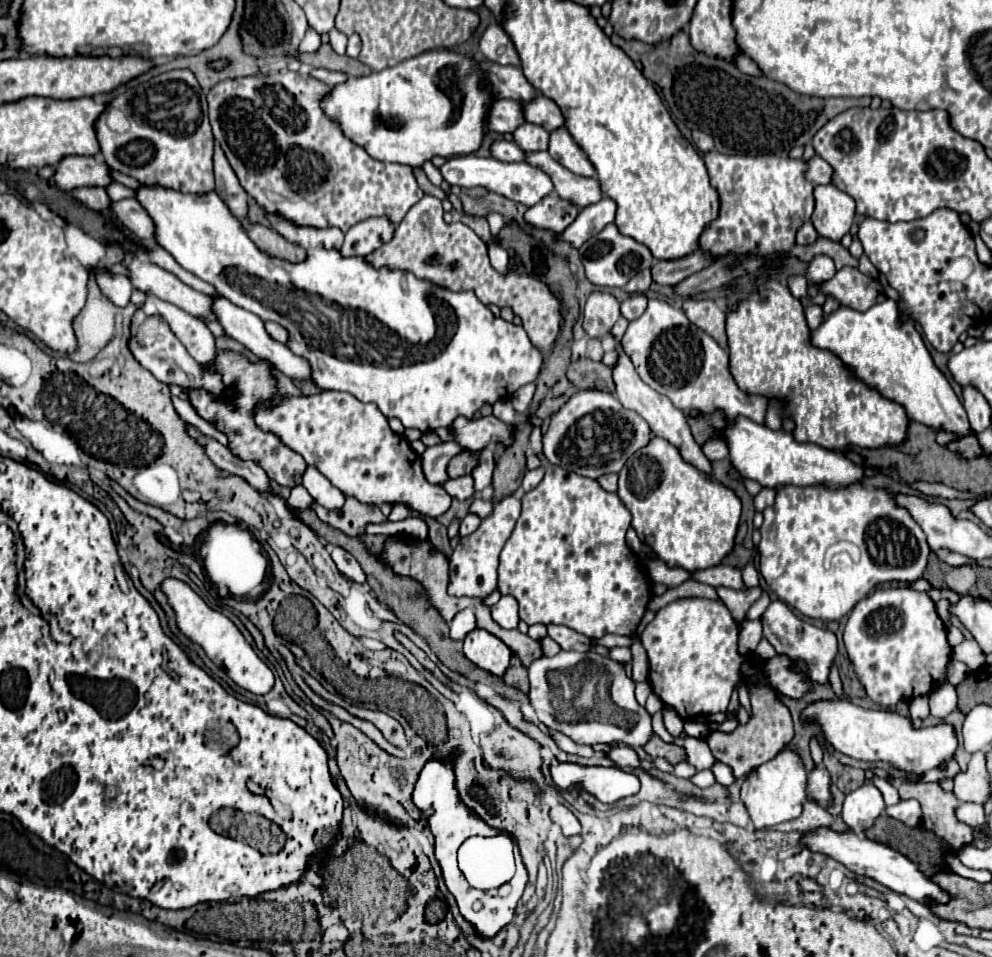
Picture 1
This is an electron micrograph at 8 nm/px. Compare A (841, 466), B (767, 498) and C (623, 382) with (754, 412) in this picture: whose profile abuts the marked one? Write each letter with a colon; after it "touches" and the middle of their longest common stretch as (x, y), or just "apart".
A: touches (725, 414)
B: apart
C: touches (644, 381)

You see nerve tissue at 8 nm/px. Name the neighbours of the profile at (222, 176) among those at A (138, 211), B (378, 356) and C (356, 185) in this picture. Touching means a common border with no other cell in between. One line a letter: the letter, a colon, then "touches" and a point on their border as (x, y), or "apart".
A: apart
B: touches (228, 207)
C: touches (232, 169)

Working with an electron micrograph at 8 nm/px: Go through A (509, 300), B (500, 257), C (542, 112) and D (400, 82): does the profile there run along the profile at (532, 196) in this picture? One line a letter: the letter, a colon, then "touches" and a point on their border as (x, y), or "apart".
A: apart
B: apart
C: apart
D: touches (459, 156)

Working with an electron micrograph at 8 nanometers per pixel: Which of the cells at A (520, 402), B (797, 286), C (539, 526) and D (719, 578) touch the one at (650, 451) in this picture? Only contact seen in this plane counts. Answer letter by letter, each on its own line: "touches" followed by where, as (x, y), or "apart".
A: apart
B: apart
C: touches (626, 508)
D: touches (705, 567)

